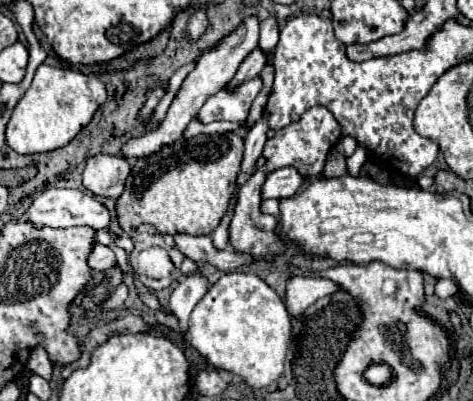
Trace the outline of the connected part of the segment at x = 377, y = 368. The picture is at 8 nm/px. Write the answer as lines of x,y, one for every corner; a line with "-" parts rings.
370,365
364,373
364,377
368,379
368,383
372,385
386,385
392,377
392,371
388,365

